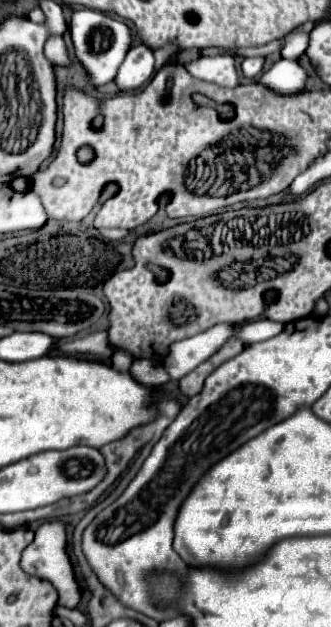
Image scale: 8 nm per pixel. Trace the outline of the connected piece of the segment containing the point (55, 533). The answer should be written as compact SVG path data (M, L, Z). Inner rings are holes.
M49 521L49 523L43 523L35 531L35 539L31 541L31 545L27 545L27 549L21 557L21 569L25 569L25 573L31 577L39 577L39 579L49 581L57 589L61 599L81 599L81 589L77 585L73 565L71 565L71 559L67 555L65 523Z

